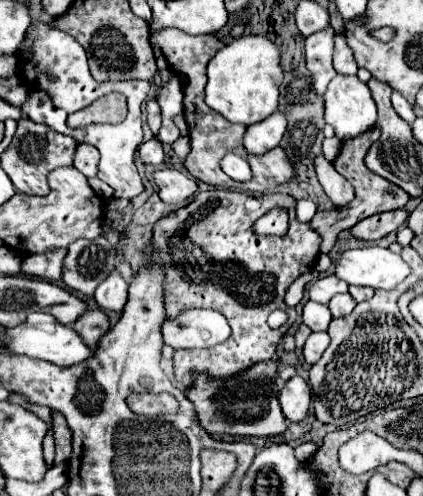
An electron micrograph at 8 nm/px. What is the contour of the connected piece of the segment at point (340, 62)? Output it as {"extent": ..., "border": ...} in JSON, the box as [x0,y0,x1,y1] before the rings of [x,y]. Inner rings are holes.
{"extent":[333,32,357,74],"border":[[[343,32],[335,36],[335,54],[333,54],[333,68],[339,74],[357,74],[357,64],[353,58],[351,48],[345,44],[345,36]]]}

